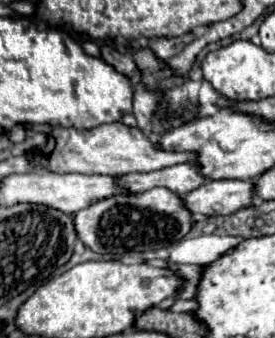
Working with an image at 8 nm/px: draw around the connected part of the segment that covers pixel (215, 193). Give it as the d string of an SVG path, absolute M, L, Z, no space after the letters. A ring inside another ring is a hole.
M209 179L199 189L187 193L185 205L195 215L231 215L251 205L255 183L241 179Z

